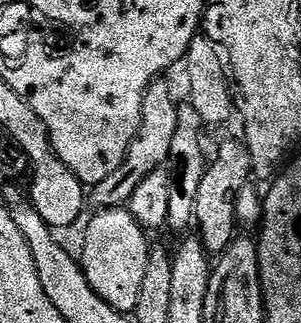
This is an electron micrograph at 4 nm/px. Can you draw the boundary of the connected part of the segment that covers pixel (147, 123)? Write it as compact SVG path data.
M165 80L152 82L143 96L143 108L141 109L141 123L136 136L131 140L127 148L127 156L107 180L92 187L91 202L97 210L116 210L124 207L131 200L131 192L143 184L143 180L151 172L162 169L168 163L171 152L171 140L175 136L175 127L179 124L177 115L178 99L173 99L169 86Z

